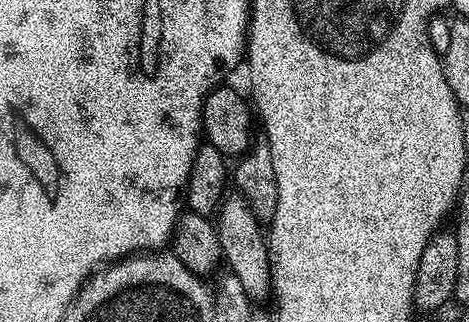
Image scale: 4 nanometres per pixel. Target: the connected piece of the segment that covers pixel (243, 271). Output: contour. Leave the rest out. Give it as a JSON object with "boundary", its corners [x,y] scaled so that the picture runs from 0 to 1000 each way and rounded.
{"boundary":[[[505,593],[475,609],[473,634],[465,643],[461,696],[469,730],[469,767],[478,801],[478,823],[488,845],[520,879],[520,904],[535,938],[552,941],[580,910],[580,851],[576,845],[576,776],[571,736],[563,720],[561,689],[537,668],[537,643]]]}

